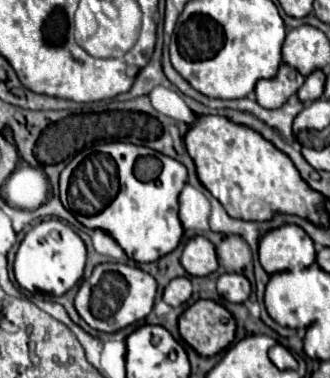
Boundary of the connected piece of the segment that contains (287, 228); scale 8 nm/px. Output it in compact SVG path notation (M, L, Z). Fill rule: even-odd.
M282 225L260 239L258 259L268 275L306 269L314 263L314 257L314 243L298 225Z

